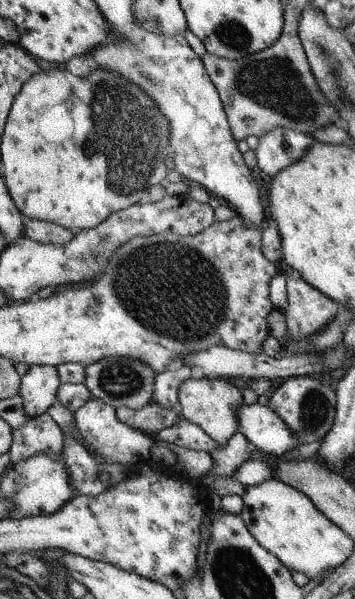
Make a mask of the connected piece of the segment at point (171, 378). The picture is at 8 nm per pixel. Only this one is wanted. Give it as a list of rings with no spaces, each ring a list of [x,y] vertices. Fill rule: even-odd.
[[[183,365],[178,371],[165,370],[156,374],[152,399],[164,408],[179,410],[179,390],[189,378],[191,378],[191,367],[187,365]]]

